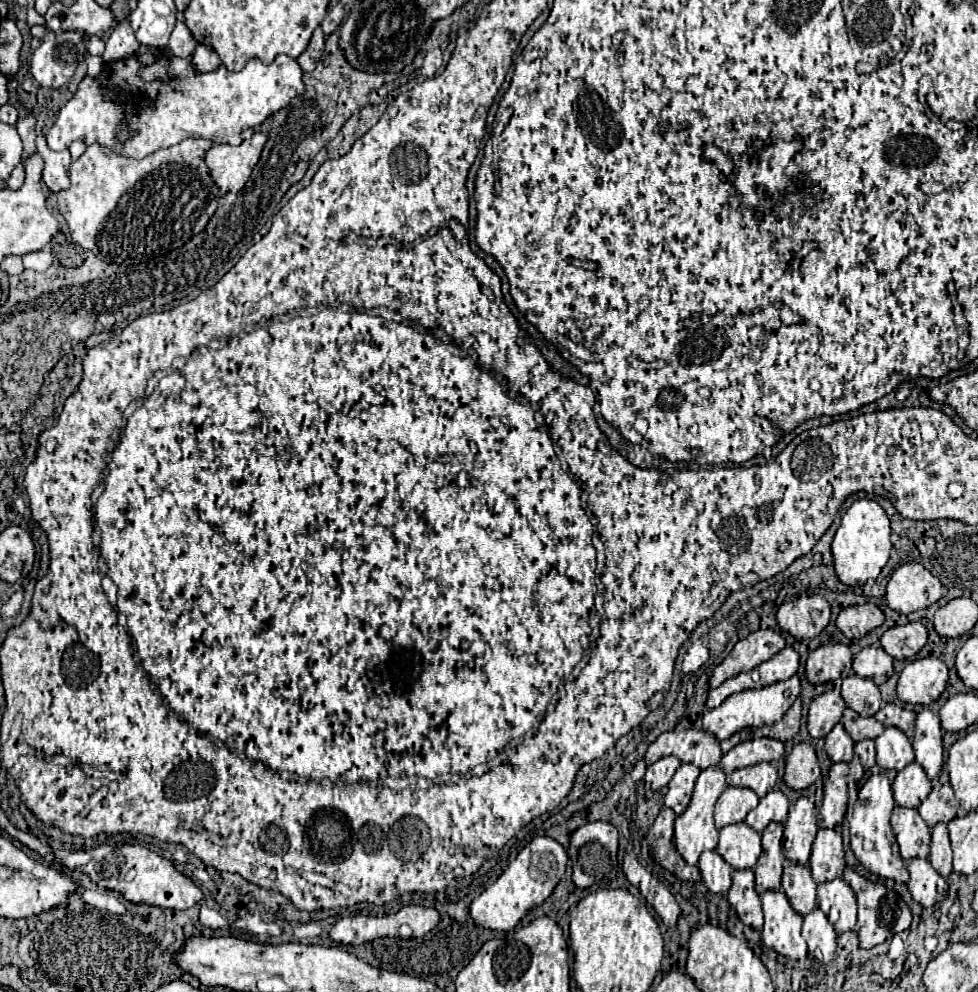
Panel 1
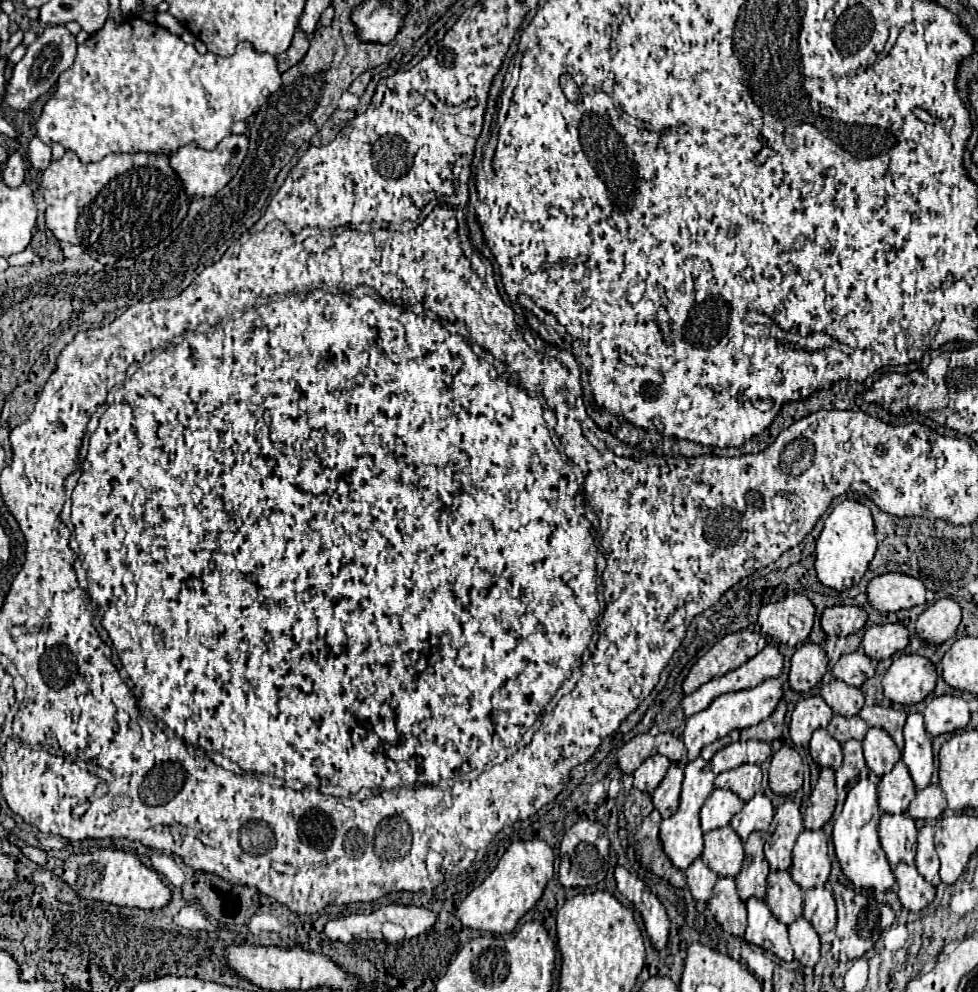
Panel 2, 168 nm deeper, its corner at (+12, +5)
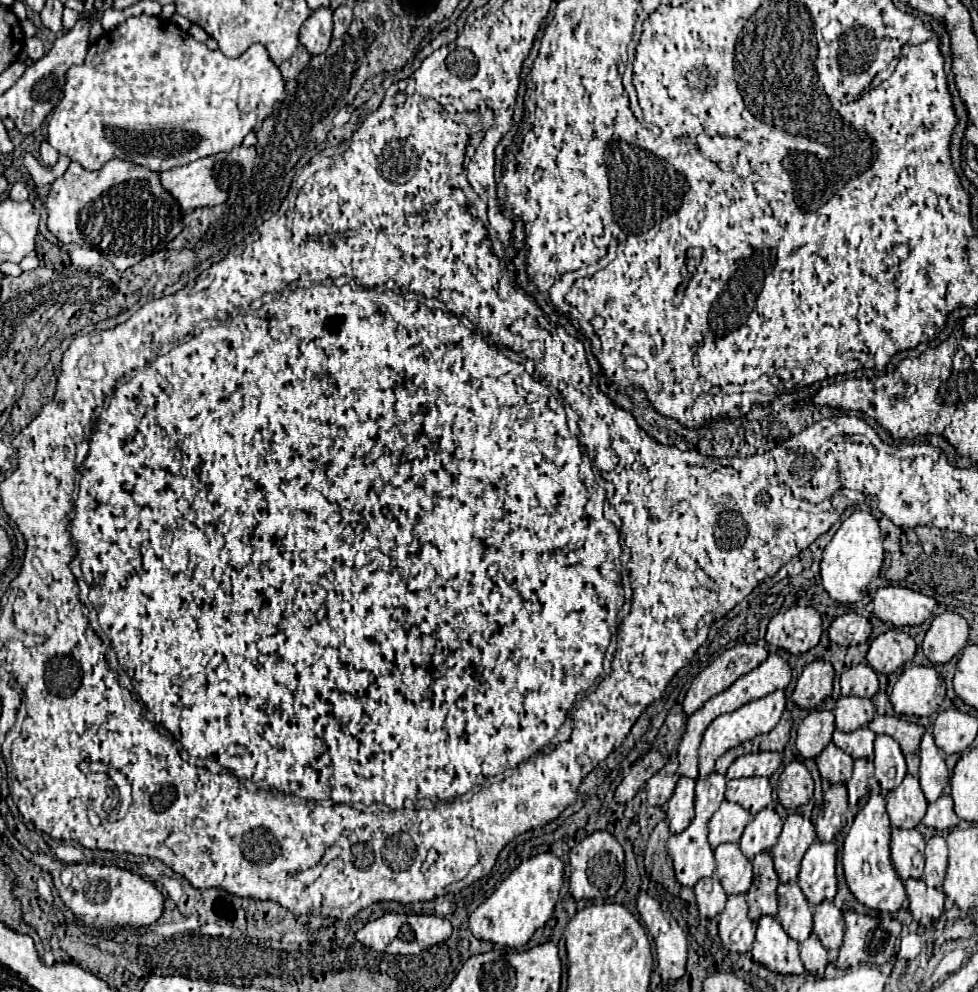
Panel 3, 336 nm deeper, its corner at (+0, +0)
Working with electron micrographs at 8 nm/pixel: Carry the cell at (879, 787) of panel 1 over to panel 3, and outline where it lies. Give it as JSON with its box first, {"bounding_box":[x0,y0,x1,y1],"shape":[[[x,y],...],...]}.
{"bounding_box":[842,794,906,914],"shape":[[[876,794],[868,800],[868,804],[854,818],[854,824],[844,840],[842,866],[844,866],[846,884],[858,902],[868,906],[870,910],[894,914],[896,910],[902,908],[906,890],[890,862],[888,844],[890,844],[890,820],[886,812],[886,800],[880,794]]]}

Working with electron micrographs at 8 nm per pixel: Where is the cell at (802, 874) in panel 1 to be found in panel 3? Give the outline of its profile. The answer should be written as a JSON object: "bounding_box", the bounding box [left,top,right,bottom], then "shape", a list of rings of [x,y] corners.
{"bounding_box":[776,884,812,944],"shape":[[[778,884],[778,916],[776,920],[786,934],[802,944],[812,932],[812,912],[798,884]]]}

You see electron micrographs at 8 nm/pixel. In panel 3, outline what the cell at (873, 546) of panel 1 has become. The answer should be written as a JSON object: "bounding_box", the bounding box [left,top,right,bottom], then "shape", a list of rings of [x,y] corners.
{"bounding_box":[820,510,884,604],"shape":[[[858,510],[842,522],[830,544],[824,548],[824,556],[820,562],[822,586],[828,592],[828,596],[836,602],[842,604],[860,602],[872,578],[878,576],[882,562],[884,562],[884,548],[882,548],[880,526],[872,514]]]}

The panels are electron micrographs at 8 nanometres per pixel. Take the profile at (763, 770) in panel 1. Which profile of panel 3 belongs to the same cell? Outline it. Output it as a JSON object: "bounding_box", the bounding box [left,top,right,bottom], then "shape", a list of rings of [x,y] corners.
{"bounding_box":[726,778,772,814],"shape":[[[768,778],[728,780],[726,800],[740,804],[750,814],[756,814],[772,802],[772,786]]]}

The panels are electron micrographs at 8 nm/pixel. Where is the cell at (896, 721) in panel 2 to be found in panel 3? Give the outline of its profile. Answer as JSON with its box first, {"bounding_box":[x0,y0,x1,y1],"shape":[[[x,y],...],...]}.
{"bounding_box":[868,716,926,776],"shape":[[[876,716],[868,728],[876,734],[888,734],[892,736],[906,758],[906,766],[908,766],[908,774],[918,776],[918,764],[920,764],[920,740],[926,732],[924,726],[920,724],[910,724],[902,718],[896,716]]]}

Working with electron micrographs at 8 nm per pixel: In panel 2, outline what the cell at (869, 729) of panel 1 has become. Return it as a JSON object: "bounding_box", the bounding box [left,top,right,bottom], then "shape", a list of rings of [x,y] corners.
{"bounding_box":[828,715,870,743],"shape":[[[834,715],[830,725],[828,725],[828,733],[838,739],[840,743],[846,743],[848,739],[858,739],[862,741],[866,731],[870,727],[864,723],[864,719],[860,719],[858,715],[856,717],[844,717],[844,715]]]}

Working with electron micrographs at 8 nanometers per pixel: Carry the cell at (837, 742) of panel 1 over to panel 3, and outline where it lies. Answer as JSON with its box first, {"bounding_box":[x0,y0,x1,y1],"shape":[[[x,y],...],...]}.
{"bounding_box":[816,744,854,784],"shape":[[[828,744],[816,758],[816,764],[824,780],[828,780],[830,784],[846,784],[852,776],[854,760],[834,744]]]}

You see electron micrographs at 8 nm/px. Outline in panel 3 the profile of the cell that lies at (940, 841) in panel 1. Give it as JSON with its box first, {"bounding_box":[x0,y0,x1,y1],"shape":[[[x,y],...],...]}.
{"bounding_box":[922,836,948,888],"shape":[[[932,836],[926,842],[926,866],[922,880],[930,888],[942,888],[948,866],[948,846],[942,836]]]}

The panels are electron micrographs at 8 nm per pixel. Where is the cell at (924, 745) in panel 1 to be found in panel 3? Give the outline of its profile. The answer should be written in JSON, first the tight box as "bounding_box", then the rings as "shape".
{"bounding_box":[920,732,950,802],"shape":[[[926,732],[920,744],[920,786],[926,800],[928,802],[938,800],[948,782],[950,782],[950,774],[944,764],[944,756],[936,748],[932,734]]]}

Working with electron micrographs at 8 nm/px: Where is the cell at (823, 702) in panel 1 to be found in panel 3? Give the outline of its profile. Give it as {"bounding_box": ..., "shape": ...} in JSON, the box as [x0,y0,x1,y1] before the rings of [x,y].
{"bounding_box":[796,710,834,758],"shape":[[[828,710],[810,712],[798,726],[796,750],[802,758],[816,758],[832,740],[834,714]]]}

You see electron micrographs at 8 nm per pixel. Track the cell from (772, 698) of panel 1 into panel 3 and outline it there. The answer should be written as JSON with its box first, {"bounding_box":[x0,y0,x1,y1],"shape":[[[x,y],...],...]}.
{"bounding_box":[700,690,786,778],"shape":[[[776,690],[764,698],[758,698],[758,700],[752,700],[748,704],[744,704],[742,708],[738,708],[736,712],[730,712],[730,714],[722,714],[718,716],[704,732],[704,738],[702,738],[702,744],[700,744],[700,778],[704,776],[710,776],[714,772],[714,762],[730,748],[746,742],[746,740],[752,740],[754,736],[758,734],[766,734],[770,732],[778,722],[780,722],[780,716],[784,712],[784,706],[786,706],[786,696],[782,690]]]}

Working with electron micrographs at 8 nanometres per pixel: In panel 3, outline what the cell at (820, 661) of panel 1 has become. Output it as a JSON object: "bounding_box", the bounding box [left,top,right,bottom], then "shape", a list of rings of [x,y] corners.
{"bounding_box":[792,660,834,710],"shape":[[[814,660],[804,668],[802,676],[798,678],[796,688],[792,692],[792,702],[800,708],[814,710],[824,698],[832,694],[832,682],[834,682],[832,664],[824,660]]]}

